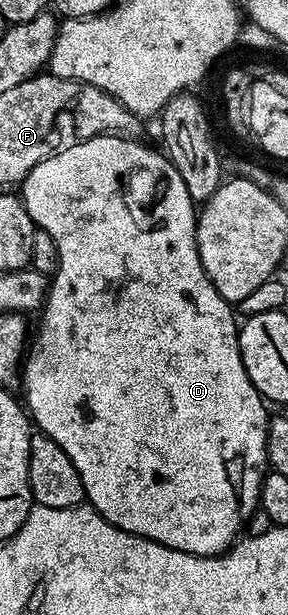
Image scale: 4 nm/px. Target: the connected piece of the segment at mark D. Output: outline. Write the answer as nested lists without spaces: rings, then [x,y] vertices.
[[[101,134],[86,140],[84,143],[73,145],[72,148],[57,151],[55,155],[49,156],[48,159],[41,161],[32,168],[28,175],[22,179],[21,188],[23,188],[23,191],[21,190],[21,198],[25,209],[29,213],[31,220],[34,221],[36,228],[49,233],[49,237],[53,237],[53,241],[57,241],[59,268],[56,269],[53,278],[50,280],[46,302],[41,308],[43,320],[39,323],[39,332],[36,335],[34,332],[33,338],[29,343],[29,350],[25,355],[25,362],[21,368],[21,385],[23,383],[23,391],[27,394],[25,407],[29,412],[32,424],[42,434],[48,435],[53,441],[57,441],[57,445],[61,445],[61,449],[65,449],[65,453],[69,453],[69,461],[73,461],[73,469],[77,469],[77,473],[81,477],[86,502],[94,507],[103,518],[113,525],[117,525],[121,530],[128,531],[130,535],[140,535],[178,551],[193,553],[194,555],[222,555],[228,547],[232,546],[240,538],[241,532],[248,526],[248,519],[255,509],[259,507],[259,490],[263,484],[264,474],[269,467],[267,462],[269,407],[263,396],[253,385],[253,381],[249,381],[249,373],[245,373],[245,365],[241,361],[241,349],[239,348],[240,324],[237,322],[236,312],[233,310],[232,304],[226,303],[221,297],[221,293],[217,293],[217,289],[211,284],[205,269],[201,265],[201,257],[197,249],[197,237],[195,236],[197,204],[189,197],[189,189],[185,189],[185,181],[181,181],[181,173],[177,173],[177,169],[172,165],[171,160],[167,158],[166,154],[156,151],[151,147],[146,147],[143,141],[138,138],[127,138],[124,135],[116,134]]]

